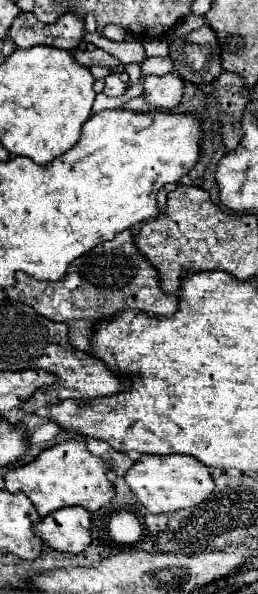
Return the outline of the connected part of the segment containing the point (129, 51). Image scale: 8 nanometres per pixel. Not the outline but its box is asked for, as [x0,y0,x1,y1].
[84,32,144,64]

